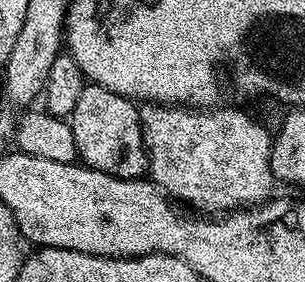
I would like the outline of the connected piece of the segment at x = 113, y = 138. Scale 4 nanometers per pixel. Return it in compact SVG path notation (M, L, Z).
M88 83L75 102L69 123L78 152L87 152L86 156L91 156L91 152L99 148L99 160L111 160L111 164L117 167L116 175L127 179L136 179L142 173L139 171L144 171L146 147L143 127L139 125L139 108L126 96L111 92L99 84Z

